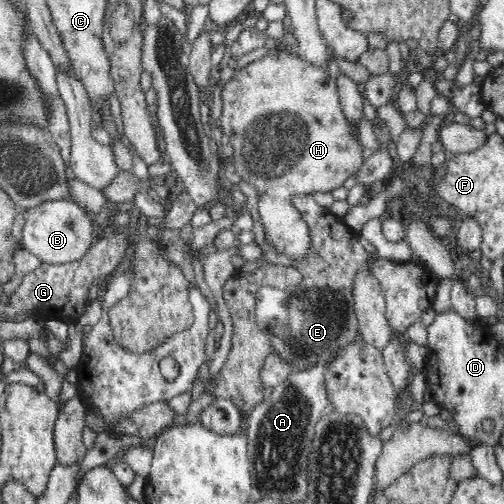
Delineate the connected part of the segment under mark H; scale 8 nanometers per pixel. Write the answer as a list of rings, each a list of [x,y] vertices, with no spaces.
[[[270,50],[266,55],[258,60],[248,60],[248,64],[244,64],[243,68],[235,68],[233,76],[228,76],[228,80],[224,80],[224,84],[220,84],[220,112],[219,127],[224,135],[228,136],[228,140],[233,146],[233,157],[229,163],[233,164],[237,174],[250,185],[258,187],[259,194],[259,214],[261,222],[265,229],[265,236],[269,240],[271,246],[275,246],[280,253],[292,256],[295,260],[304,260],[304,256],[308,256],[308,252],[312,251],[312,241],[310,241],[310,229],[304,224],[301,216],[290,207],[292,197],[300,193],[313,194],[315,192],[332,192],[334,188],[340,188],[350,178],[352,174],[362,166],[362,148],[356,135],[352,133],[352,126],[348,123],[348,118],[344,115],[343,108],[340,104],[339,93],[337,92],[337,84],[335,78],[328,78],[327,69],[313,65],[310,61],[305,61],[296,53],[287,53],[286,51]]]

